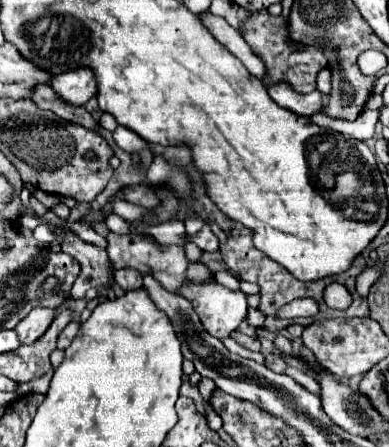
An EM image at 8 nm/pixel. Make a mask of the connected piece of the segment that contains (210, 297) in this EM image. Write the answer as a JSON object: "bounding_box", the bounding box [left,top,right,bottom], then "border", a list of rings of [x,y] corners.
{"bounding_box":[181,281,247,339],"border":[[[217,281],[187,285],[181,289],[181,295],[191,301],[205,331],[215,339],[227,339],[247,317],[245,295],[229,291]]]}

